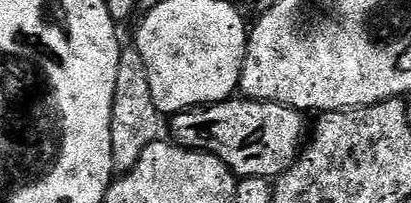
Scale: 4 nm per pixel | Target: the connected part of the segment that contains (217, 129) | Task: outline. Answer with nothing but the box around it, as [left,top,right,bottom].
[170,97,309,181]

